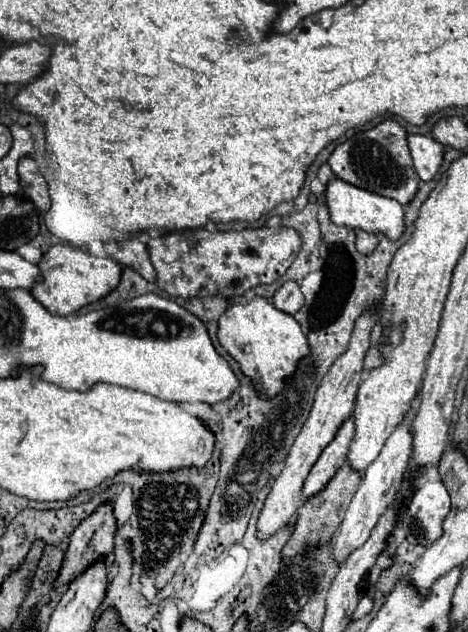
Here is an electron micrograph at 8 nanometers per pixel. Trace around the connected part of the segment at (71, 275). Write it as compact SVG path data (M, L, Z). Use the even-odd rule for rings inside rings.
M69 244L51 246L43 254L37 268L41 270L41 280L37 280L29 292L51 314L61 314L61 316L75 314L87 304L107 296L119 284L121 278L121 264L117 264L115 260L97 258Z

